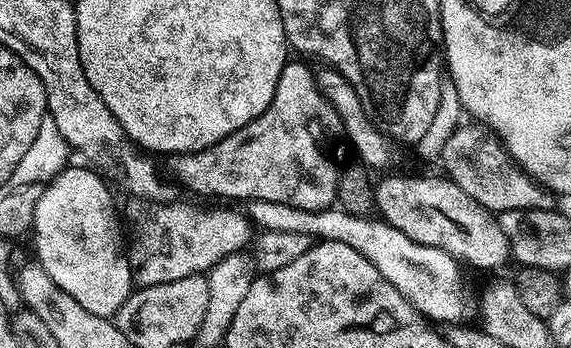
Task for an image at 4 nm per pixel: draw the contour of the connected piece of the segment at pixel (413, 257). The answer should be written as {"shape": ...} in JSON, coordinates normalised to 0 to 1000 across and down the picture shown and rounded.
{"shape":[[[445,578],[440,601],[448,644],[459,661],[524,664],[524,675],[538,675],[545,687],[608,698],[608,710],[622,710],[622,721],[644,744],[664,790],[683,807],[746,917],[790,922],[806,905],[809,764],[800,741],[769,710],[727,698],[727,687],[706,675],[706,664],[685,652],[673,629],[653,618],[630,624],[595,595],[531,606],[503,583],[473,578]]]}

